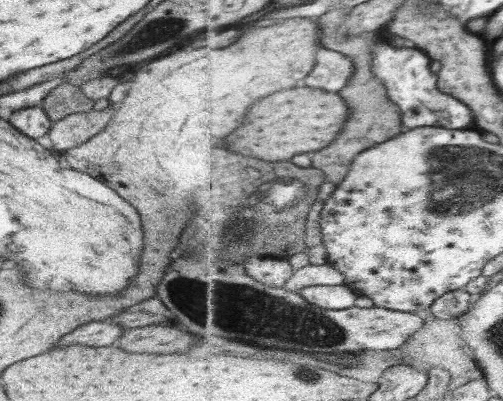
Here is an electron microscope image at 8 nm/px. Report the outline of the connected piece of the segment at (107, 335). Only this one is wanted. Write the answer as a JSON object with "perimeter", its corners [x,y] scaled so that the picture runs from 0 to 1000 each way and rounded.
{"perimeter":[[[207,798],[181,800],[179,810],[171,810],[171,820],[163,820],[163,830],[135,830],[115,850],[115,865],[151,860],[151,855],[175,860],[175,865],[223,860],[243,835],[243,820],[227,805],[203,805],[203,800]]]}

